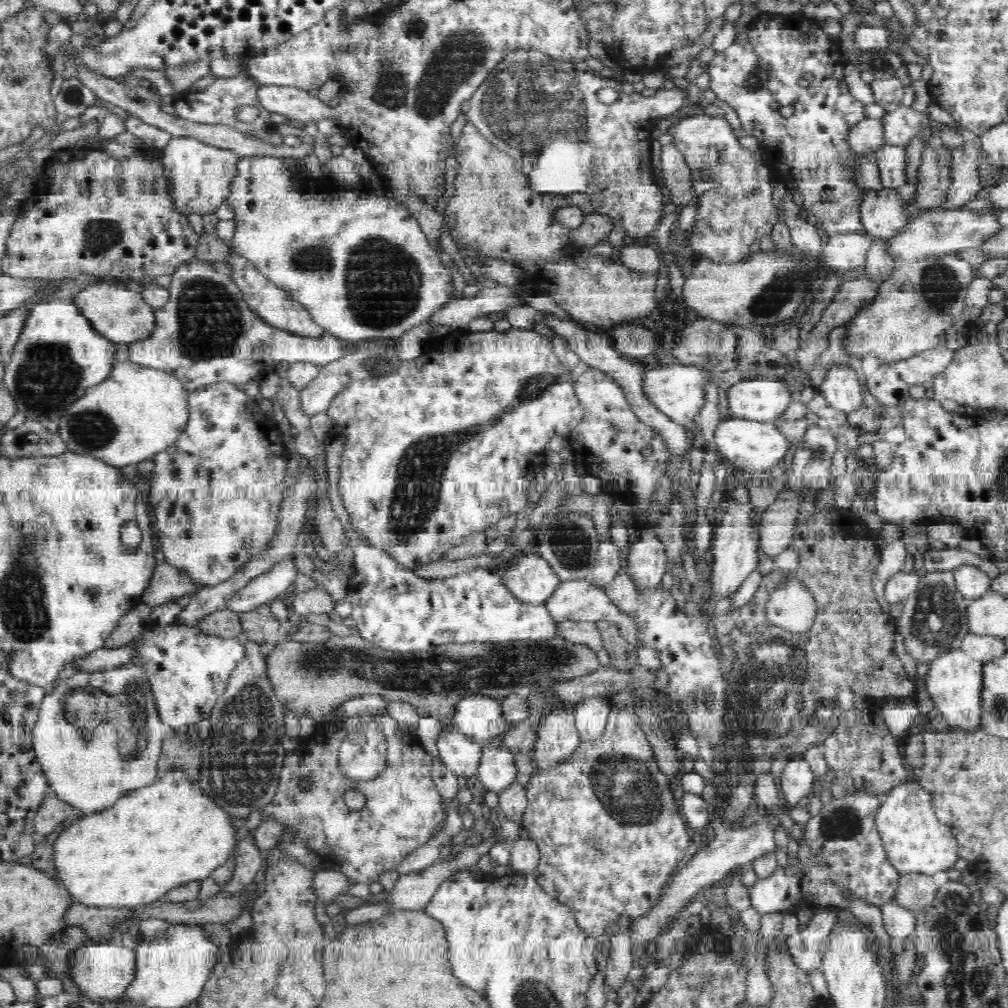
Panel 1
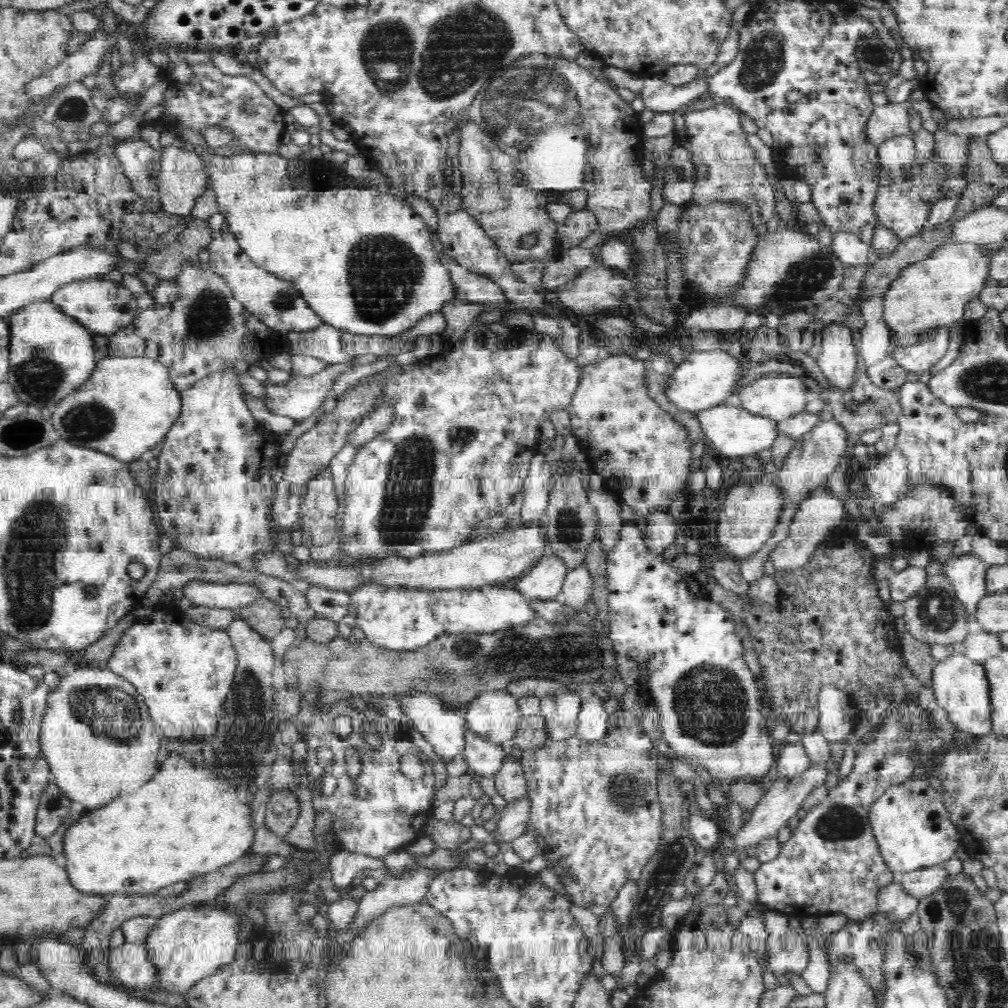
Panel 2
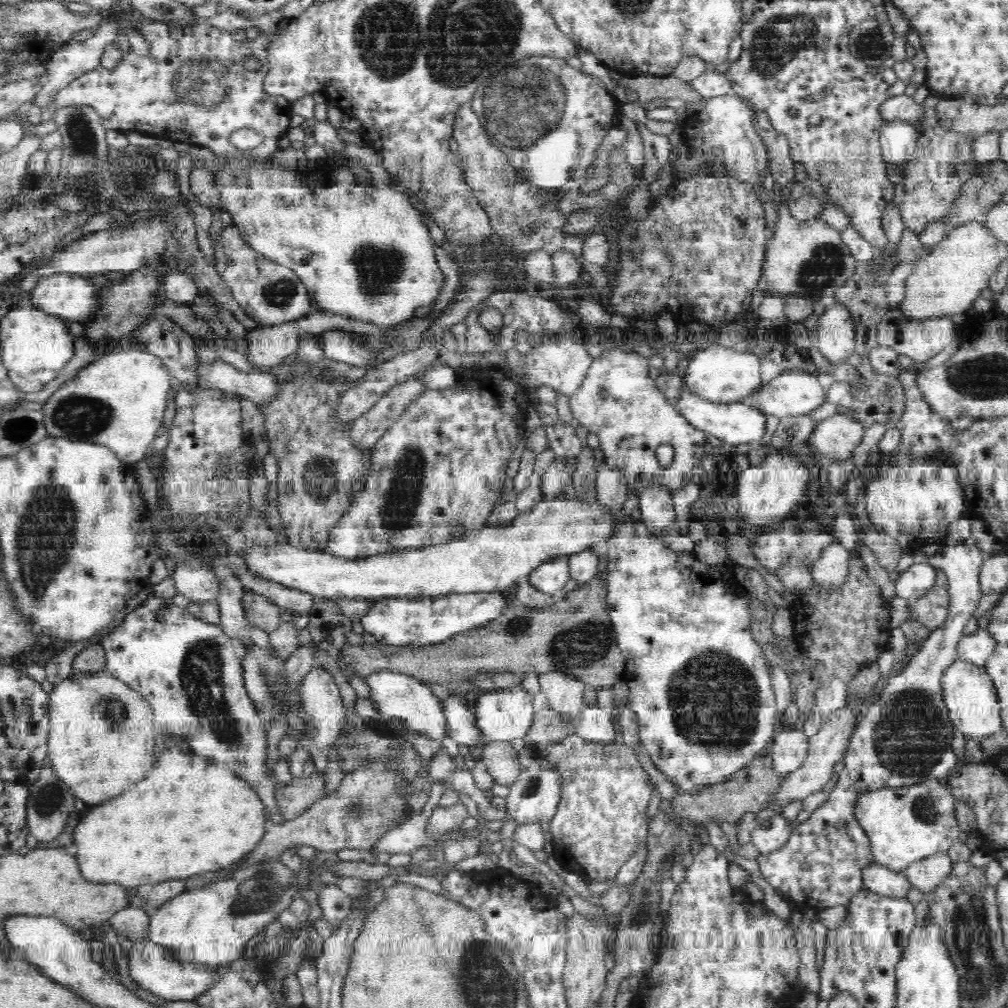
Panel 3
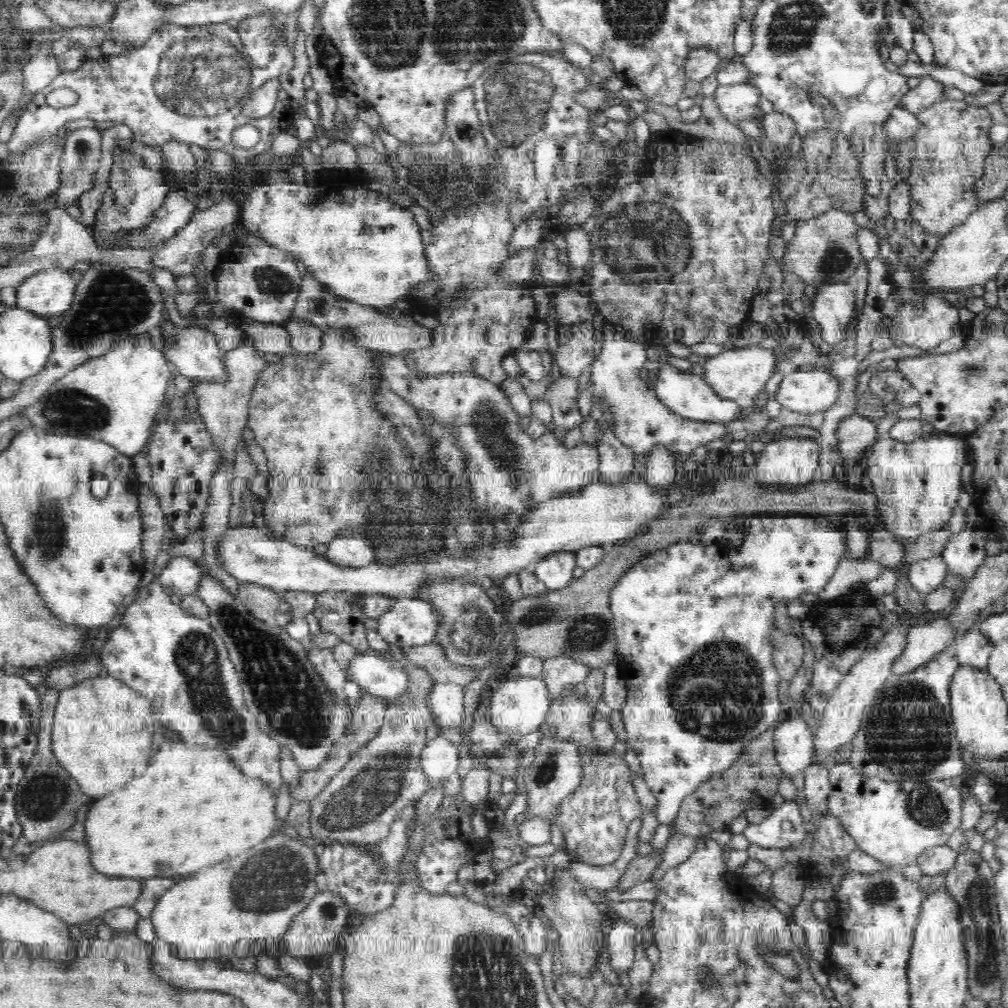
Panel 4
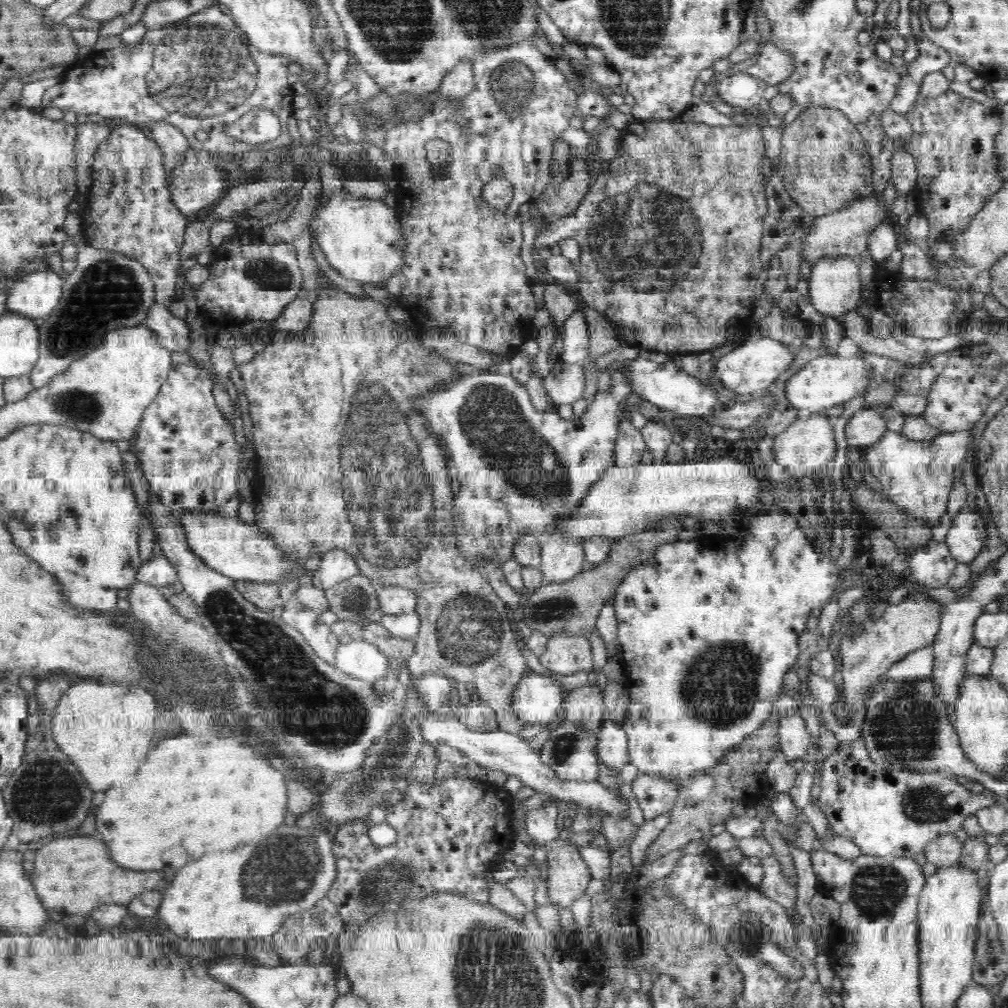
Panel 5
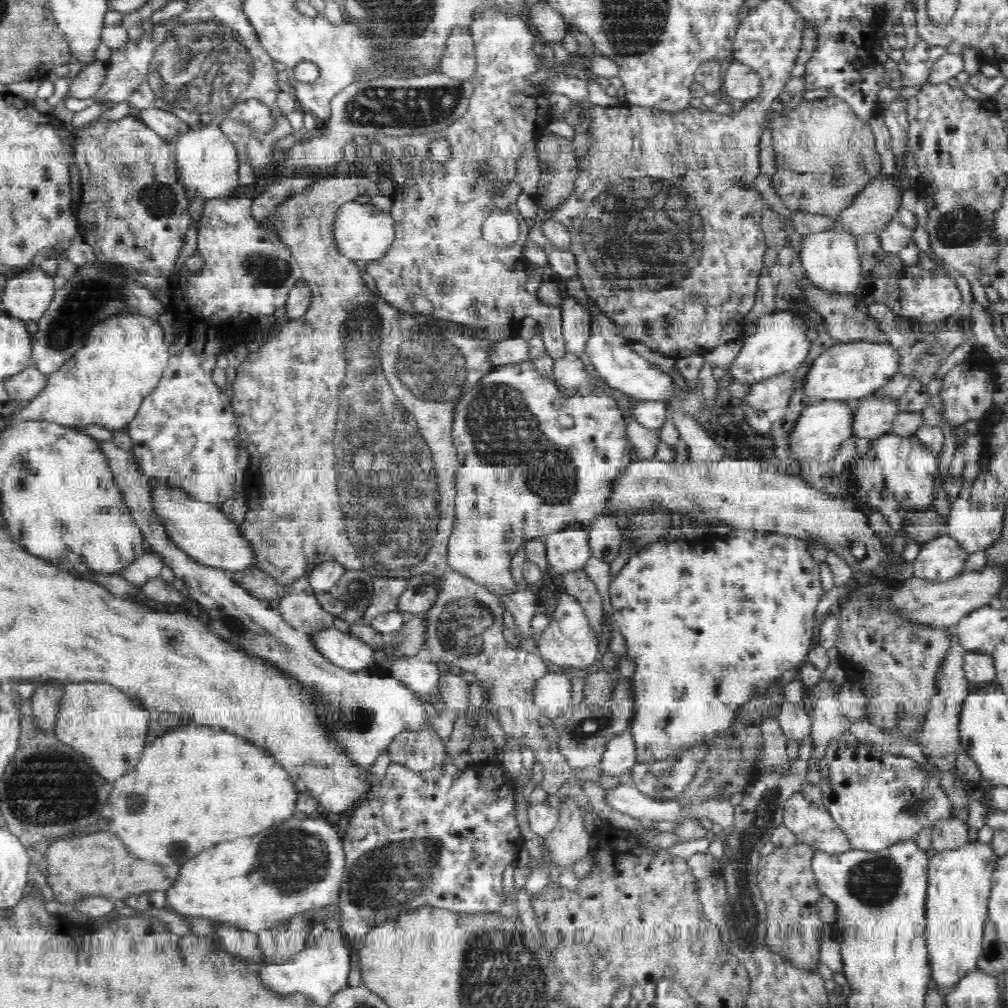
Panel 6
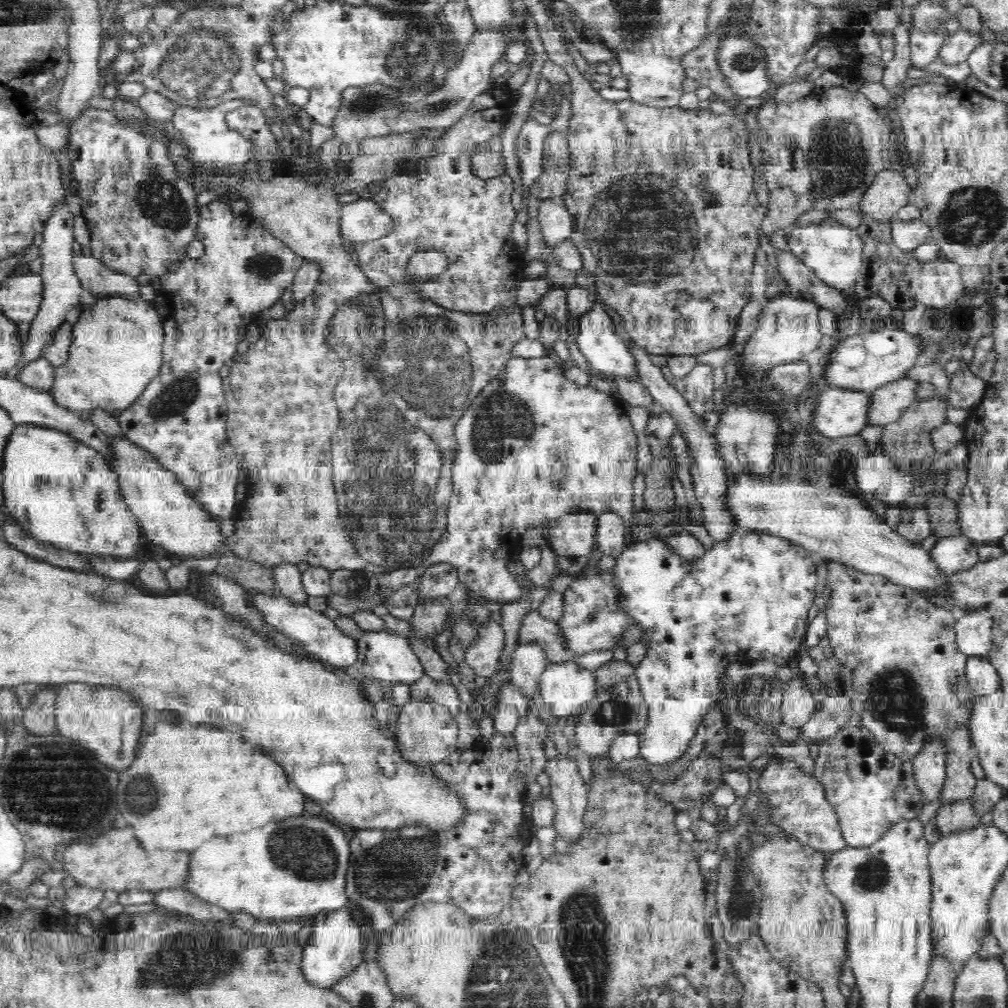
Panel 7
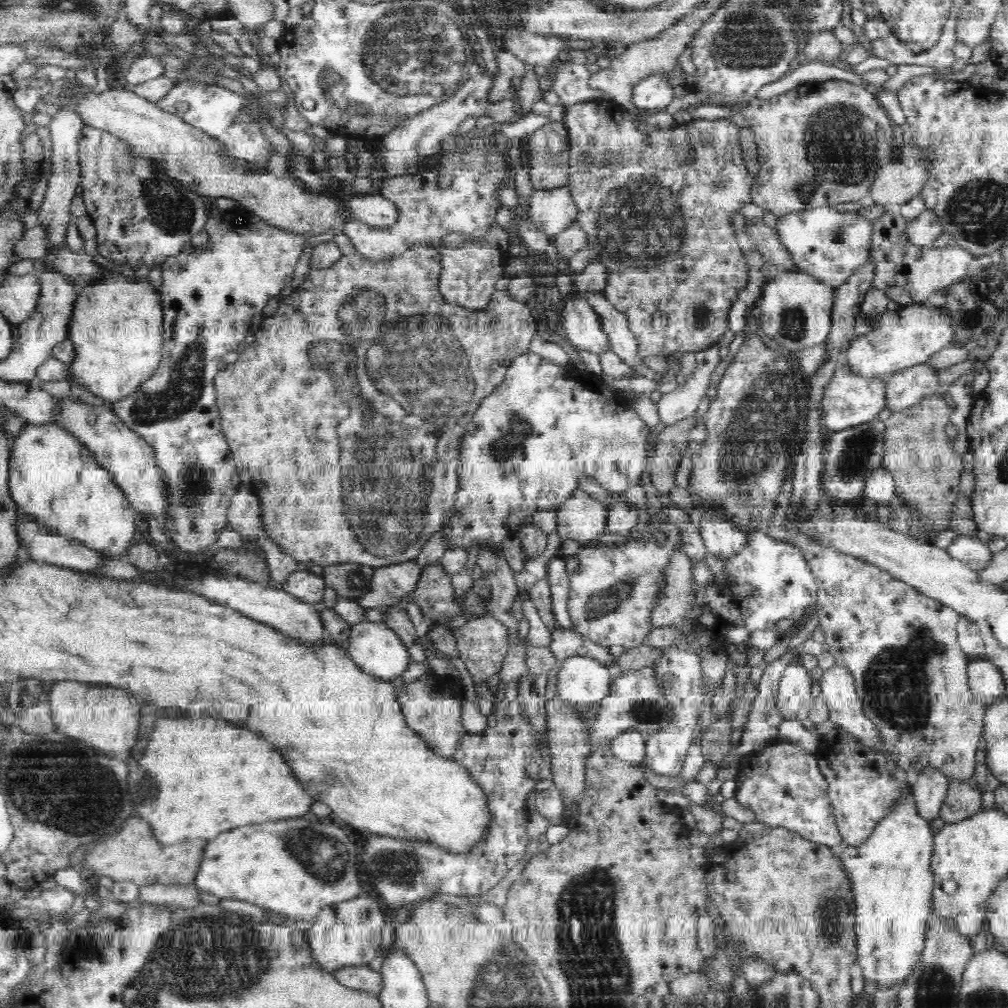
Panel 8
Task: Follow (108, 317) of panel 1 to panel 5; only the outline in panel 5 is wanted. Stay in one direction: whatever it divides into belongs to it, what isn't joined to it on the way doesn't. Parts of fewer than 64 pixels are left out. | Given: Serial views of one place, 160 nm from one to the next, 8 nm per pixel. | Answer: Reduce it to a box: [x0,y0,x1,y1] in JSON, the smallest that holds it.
[7,265,63,319]

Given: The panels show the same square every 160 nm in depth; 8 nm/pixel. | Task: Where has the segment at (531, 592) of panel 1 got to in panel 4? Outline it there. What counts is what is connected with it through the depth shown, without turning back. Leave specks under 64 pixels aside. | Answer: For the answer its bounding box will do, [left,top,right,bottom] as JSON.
[533,551,577,590]

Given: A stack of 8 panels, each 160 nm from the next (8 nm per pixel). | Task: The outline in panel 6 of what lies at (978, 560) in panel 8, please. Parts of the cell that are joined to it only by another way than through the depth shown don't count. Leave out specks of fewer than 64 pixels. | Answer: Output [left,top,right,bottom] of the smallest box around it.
[913,534,970,581]

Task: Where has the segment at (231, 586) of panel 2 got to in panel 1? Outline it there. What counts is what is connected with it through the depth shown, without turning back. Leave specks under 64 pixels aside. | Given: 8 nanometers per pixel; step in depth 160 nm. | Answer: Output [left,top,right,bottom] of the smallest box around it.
[226,557,298,613]

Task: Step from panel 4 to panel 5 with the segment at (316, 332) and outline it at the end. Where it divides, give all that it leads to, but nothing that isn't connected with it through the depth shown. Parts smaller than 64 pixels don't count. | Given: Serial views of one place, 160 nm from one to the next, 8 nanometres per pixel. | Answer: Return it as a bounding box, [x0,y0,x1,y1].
[275,279,313,333]

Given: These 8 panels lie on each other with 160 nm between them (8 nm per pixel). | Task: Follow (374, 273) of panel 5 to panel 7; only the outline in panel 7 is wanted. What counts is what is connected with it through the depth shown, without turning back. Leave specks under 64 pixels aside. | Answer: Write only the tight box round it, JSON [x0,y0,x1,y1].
[340,198,394,240]

